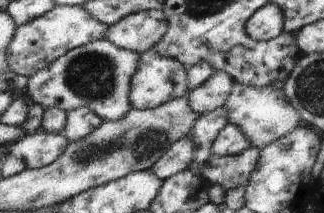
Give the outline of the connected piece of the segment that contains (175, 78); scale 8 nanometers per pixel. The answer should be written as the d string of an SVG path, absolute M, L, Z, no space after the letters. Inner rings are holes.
M152 48L138 55L137 68L129 83L128 101L131 109L154 109L170 100L186 96L189 91L186 85L186 67L169 57L162 57Z

